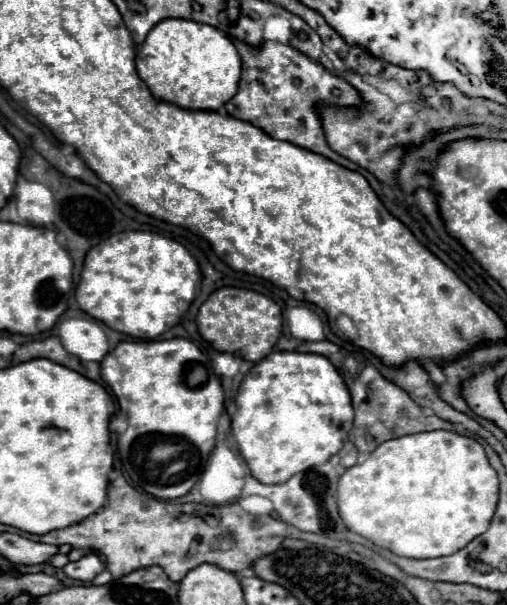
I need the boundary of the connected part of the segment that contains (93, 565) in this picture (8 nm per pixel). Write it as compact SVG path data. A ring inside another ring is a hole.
M96 553L84 555L82 559L78 559L76 563L68 563L64 567L64 573L72 579L80 579L80 581L92 581L100 571L104 571L104 563Z

